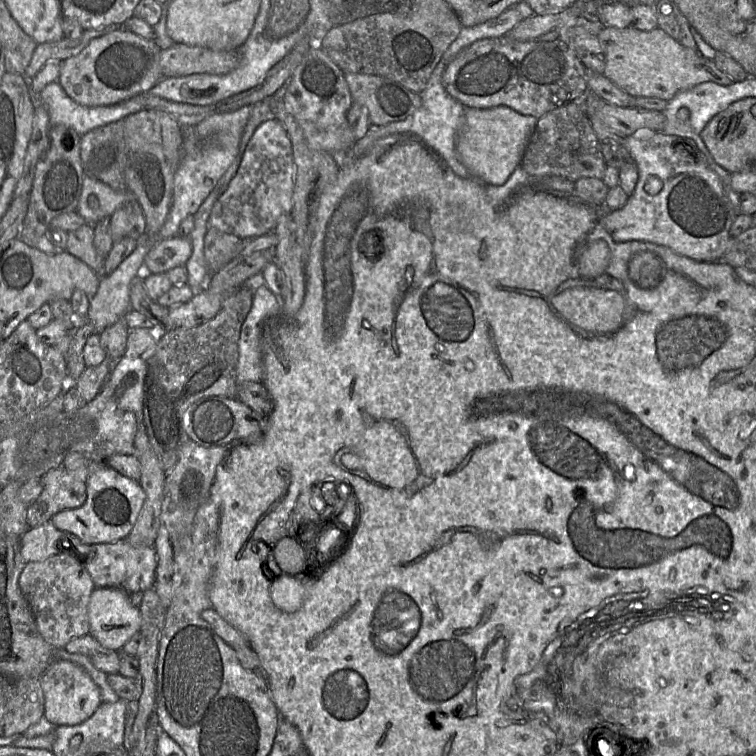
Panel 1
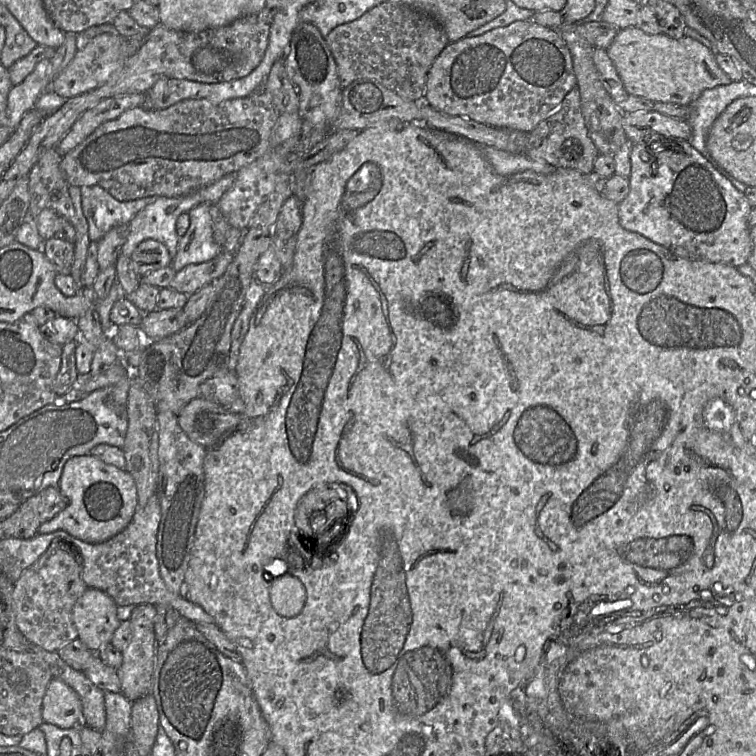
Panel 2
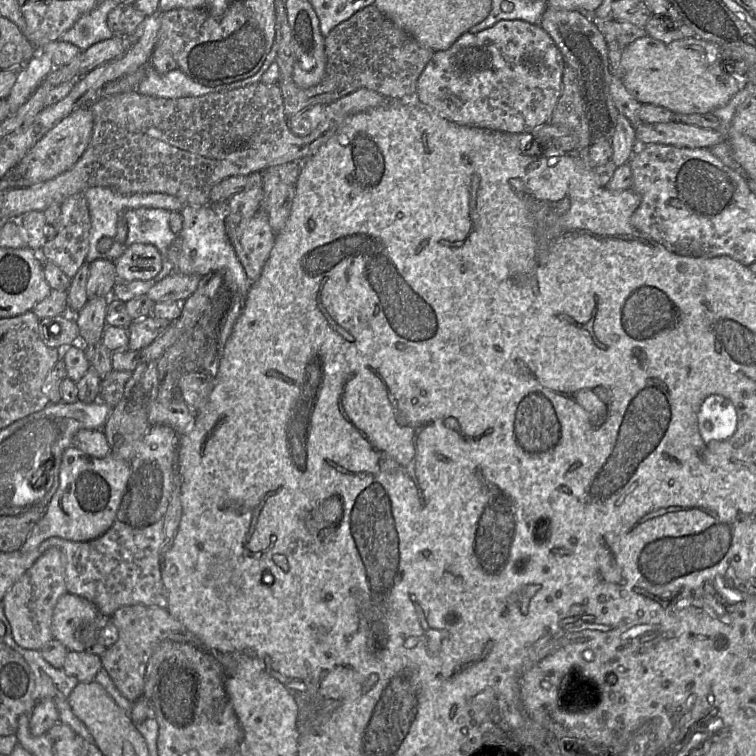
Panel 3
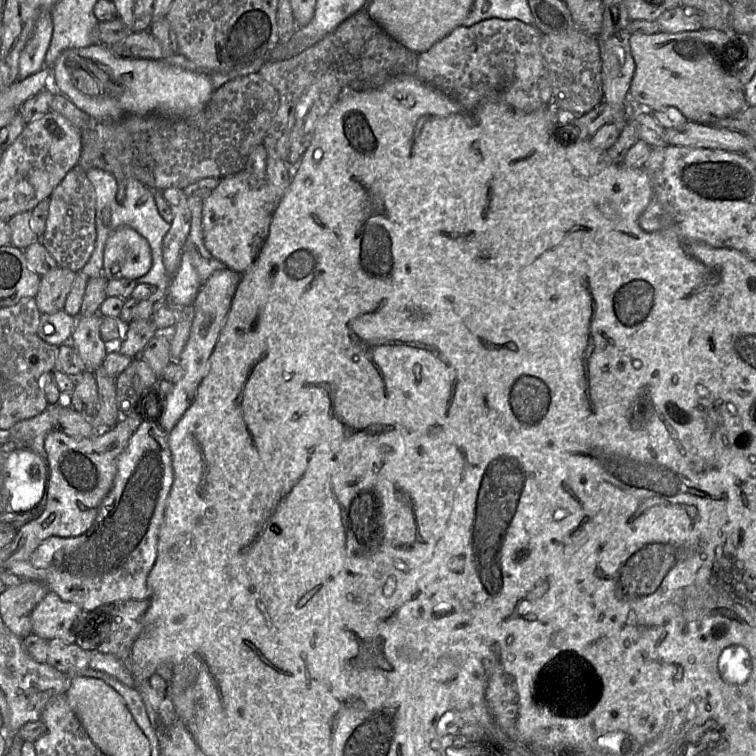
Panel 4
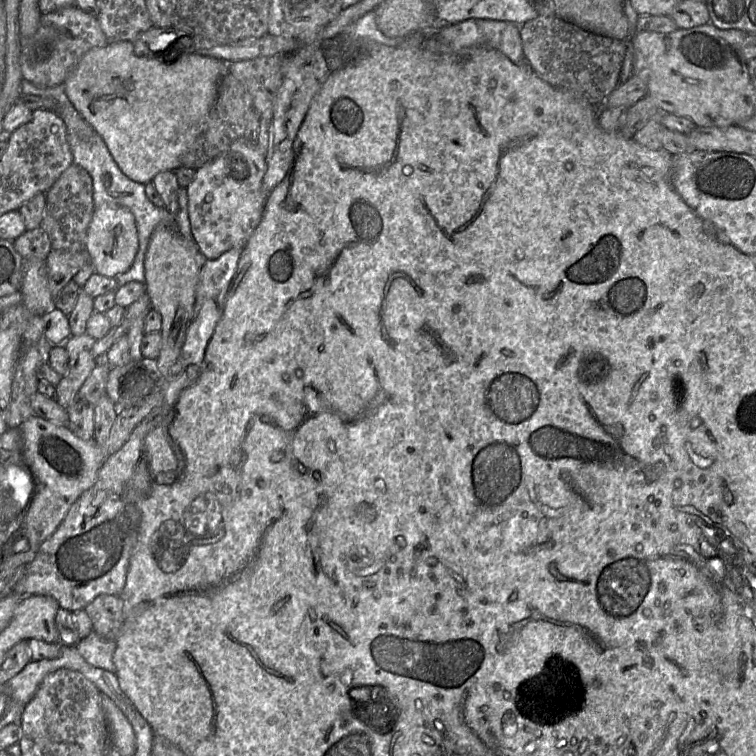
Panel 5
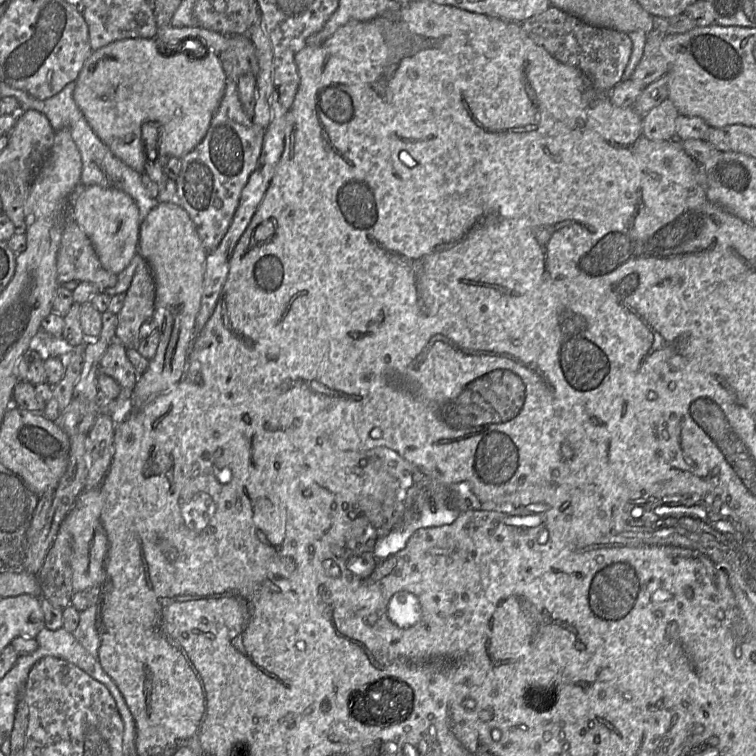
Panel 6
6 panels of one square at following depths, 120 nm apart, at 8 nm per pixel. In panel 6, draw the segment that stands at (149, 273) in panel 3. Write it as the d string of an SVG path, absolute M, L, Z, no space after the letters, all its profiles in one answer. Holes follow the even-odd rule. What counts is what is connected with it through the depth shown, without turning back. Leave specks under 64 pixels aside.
M98 185L86 186L73 205L73 217L91 240L105 270L118 275L138 252L139 209L125 192Z

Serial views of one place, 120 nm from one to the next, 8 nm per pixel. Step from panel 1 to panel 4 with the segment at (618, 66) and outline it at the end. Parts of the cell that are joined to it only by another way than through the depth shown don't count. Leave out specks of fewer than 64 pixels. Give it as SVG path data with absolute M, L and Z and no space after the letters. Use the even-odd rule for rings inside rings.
M716 29L680 33L632 34L635 72L629 88L634 107L650 111L677 108L688 121L714 124L747 107L745 88L736 72L723 63L726 46L737 35Z

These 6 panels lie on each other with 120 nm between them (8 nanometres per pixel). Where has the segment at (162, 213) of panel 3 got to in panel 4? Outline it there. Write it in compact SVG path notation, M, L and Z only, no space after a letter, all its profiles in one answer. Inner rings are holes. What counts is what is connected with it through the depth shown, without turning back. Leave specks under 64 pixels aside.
M122 168L123 182L125 185L125 199L119 203L119 210L111 213L111 221L108 228L119 228L121 226L129 226L143 236L149 243L152 255L152 266L149 272L136 279L137 284L151 284L156 287L159 286L162 279L166 276L166 269L163 261L163 238L171 228L171 224L166 222L158 212L155 200L154 190L148 188L140 181L127 177Z

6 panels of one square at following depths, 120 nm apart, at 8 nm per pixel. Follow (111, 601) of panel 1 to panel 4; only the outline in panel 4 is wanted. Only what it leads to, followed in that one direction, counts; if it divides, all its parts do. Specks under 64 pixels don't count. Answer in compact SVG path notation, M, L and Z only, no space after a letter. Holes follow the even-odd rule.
M49 591L31 614L32 634L46 640L60 640L75 644L76 635L72 632L79 614L86 615L77 604L62 600Z

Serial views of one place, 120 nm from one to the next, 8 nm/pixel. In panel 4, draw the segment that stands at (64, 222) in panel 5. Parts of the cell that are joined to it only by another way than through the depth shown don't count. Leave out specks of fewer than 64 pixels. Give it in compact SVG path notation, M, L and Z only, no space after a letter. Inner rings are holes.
M77 165L68 172L50 195L50 210L41 243L59 267L75 273L88 262L96 242L96 197L86 171Z

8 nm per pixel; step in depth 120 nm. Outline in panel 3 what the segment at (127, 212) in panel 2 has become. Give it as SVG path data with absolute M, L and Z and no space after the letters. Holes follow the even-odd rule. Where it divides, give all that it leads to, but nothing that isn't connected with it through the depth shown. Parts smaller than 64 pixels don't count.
M94 186L85 190L84 196L87 200L91 219L89 251L85 261L89 264L99 258L115 261L125 251L126 245L124 242L127 238L127 224L124 215L126 211L145 207L180 212L183 207L179 198L162 192L122 195L108 187ZM103 238L112 240L111 247L107 251L99 250L98 245Z

